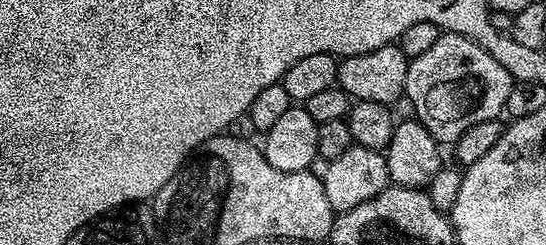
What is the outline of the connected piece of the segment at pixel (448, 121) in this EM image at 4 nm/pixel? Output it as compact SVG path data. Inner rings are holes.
M443 33L436 45L432 45L432 49L410 60L405 98L410 99L414 106L413 118L420 120L424 129L428 129L428 133L432 133L439 144L450 145L460 137L460 133L464 133L464 129L472 129L472 125L477 125L479 121L499 118L510 99L513 87L516 87L515 80L511 79L508 69L504 69L504 65L500 65L500 61L492 57L492 53L488 53L468 37Z

